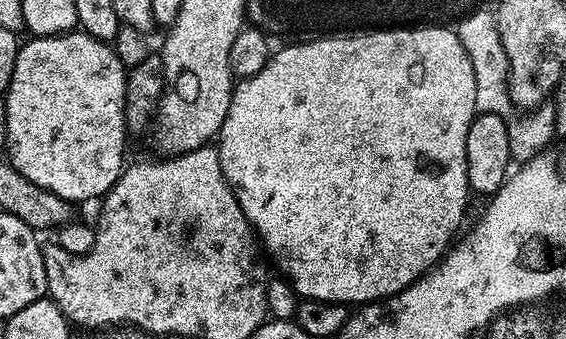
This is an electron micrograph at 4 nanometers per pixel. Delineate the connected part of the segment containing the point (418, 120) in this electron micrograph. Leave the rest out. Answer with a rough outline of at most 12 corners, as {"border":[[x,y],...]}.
{"border":[[457,32],[292,43],[226,182],[302,299],[382,303],[462,225]]}

